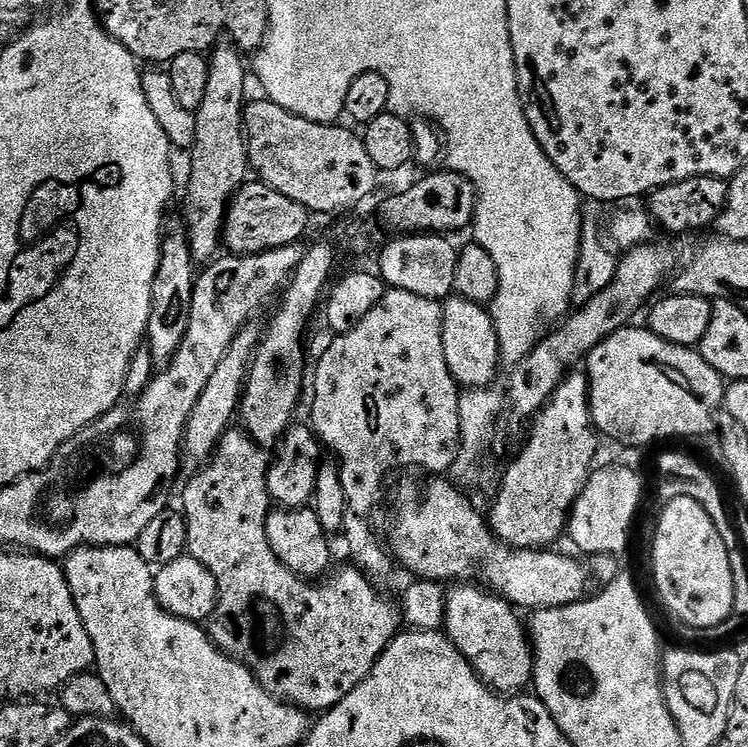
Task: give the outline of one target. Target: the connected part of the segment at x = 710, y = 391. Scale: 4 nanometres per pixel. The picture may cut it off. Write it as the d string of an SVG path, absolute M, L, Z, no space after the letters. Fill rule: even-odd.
M629 326L610 334L593 350L586 361L588 400L593 423L601 437L609 436L620 444L644 448L655 440L672 440L675 436L704 436L715 429L726 404L726 381L700 357L696 348L683 348L666 342L647 327Z

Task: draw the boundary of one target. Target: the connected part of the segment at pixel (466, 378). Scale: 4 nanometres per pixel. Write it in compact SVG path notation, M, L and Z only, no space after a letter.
M455 294L443 301L442 307L442 350L446 354L450 374L457 384L468 390L491 385L496 376L496 367L502 364L491 311L483 304L475 304Z

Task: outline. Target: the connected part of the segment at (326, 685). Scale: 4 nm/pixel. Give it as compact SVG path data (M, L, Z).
M229 427L220 439L216 455L184 488L182 511L188 531L187 555L202 562L214 574L214 582L218 582L218 602L214 614L206 621L206 631L212 643L239 664L246 665L271 696L320 714L342 702L370 674L374 662L378 662L388 643L401 631L401 605L383 596L376 589L379 587L355 566L337 567L319 582L295 576L282 566L266 538L269 501L263 495L252 496L252 488L267 489L270 456L247 431L237 428Z

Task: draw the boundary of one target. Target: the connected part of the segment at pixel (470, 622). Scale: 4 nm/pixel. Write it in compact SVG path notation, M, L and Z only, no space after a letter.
M456 586L456 588L447 593L447 600L445 602L445 620L443 627L446 629L446 635L449 640L454 642L456 649L463 654L463 656L470 662L470 666L477 674L480 675L480 679L488 685L489 688L494 692L501 694L520 694L525 691L524 687L529 687L532 684L532 641L530 639L529 629L520 621L521 613L517 611L515 607L509 601L505 600L502 596L497 596L495 594L489 594L483 587L480 586Z

